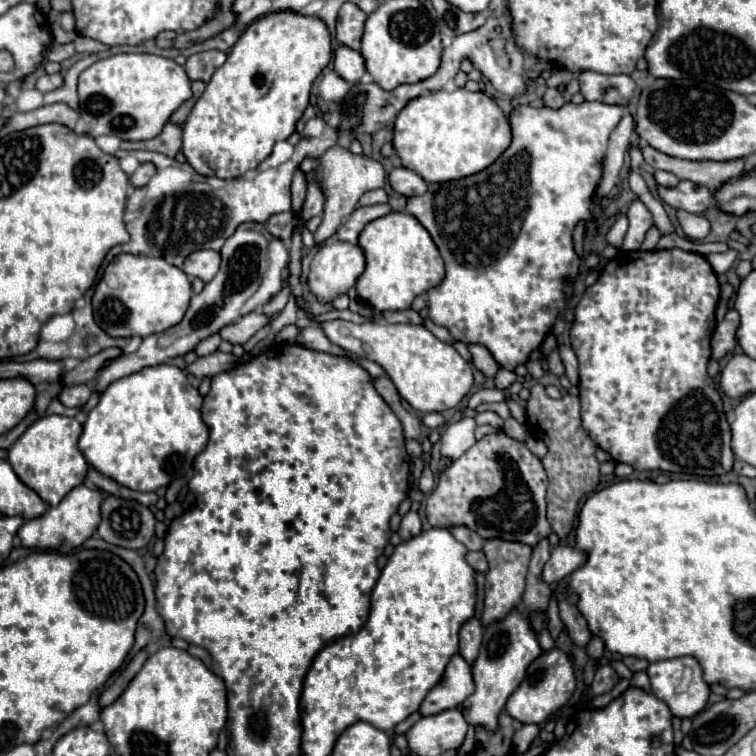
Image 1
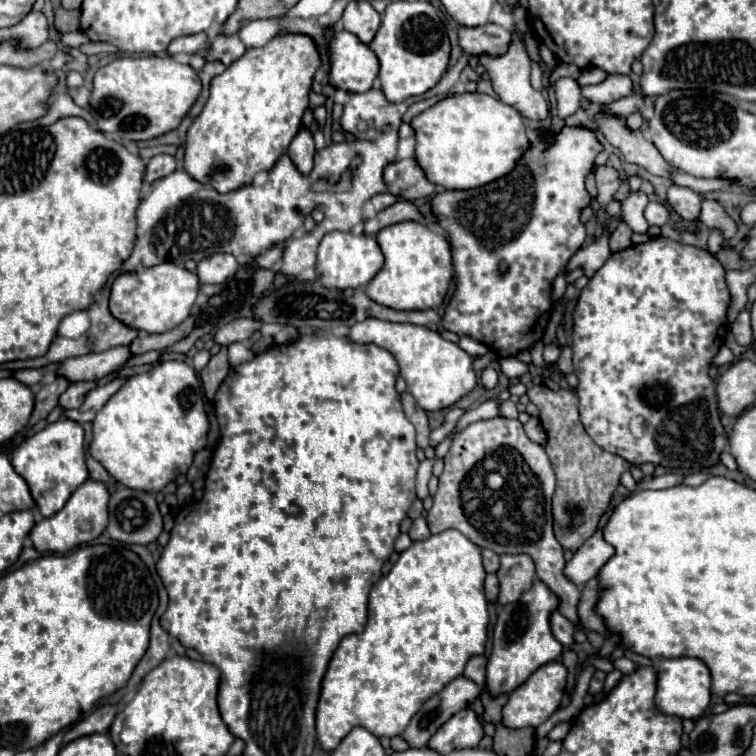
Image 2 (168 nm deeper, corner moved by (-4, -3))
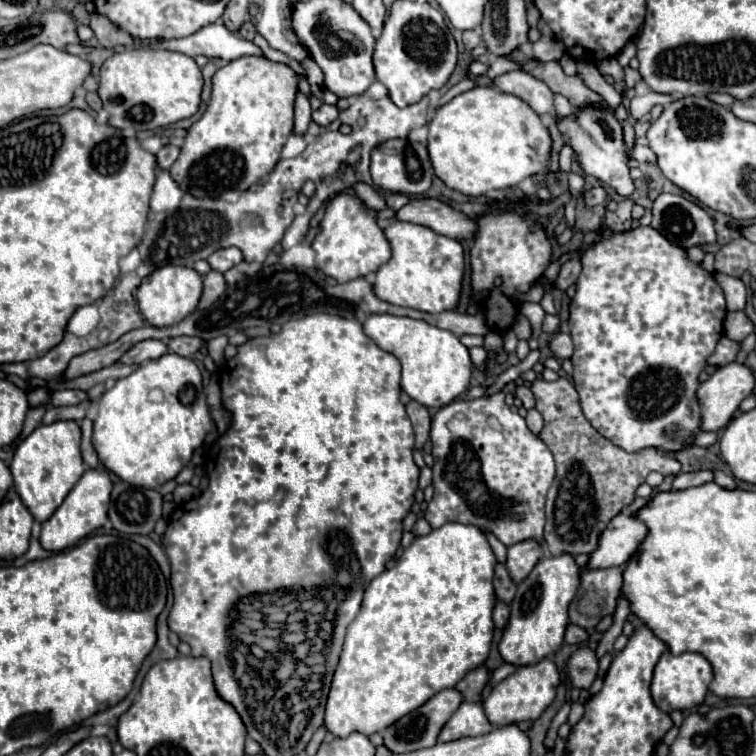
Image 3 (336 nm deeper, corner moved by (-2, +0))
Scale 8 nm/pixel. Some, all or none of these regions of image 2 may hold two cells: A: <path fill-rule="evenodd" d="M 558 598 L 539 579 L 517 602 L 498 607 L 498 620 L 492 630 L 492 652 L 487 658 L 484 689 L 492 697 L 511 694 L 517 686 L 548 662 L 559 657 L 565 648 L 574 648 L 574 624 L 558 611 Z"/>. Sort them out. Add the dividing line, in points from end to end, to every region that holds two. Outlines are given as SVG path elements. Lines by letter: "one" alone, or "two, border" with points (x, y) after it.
A: two, border (557, 609), (548, 617), (548, 623), (551, 634), (564, 648)

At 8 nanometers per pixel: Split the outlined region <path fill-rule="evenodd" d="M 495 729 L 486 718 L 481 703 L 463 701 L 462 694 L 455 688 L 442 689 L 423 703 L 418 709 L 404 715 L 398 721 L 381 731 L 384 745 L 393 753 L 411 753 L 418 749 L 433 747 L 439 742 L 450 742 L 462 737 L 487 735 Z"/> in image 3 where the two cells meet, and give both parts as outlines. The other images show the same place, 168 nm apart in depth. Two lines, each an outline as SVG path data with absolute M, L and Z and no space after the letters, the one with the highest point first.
M442 689L442 691L439 691L431 699L427 700L427 703L423 703L418 709L411 711L408 715L404 715L404 717L401 717L391 726L381 731L383 744L393 754L411 753L412 751L418 751L418 749L433 747L436 743L439 743L439 733L442 732L442 728L452 717L452 714L457 711L462 702L462 694L457 689Z
M463 701L439 733L438 742L450 742L462 737L487 735L495 729L486 718L481 703Z

